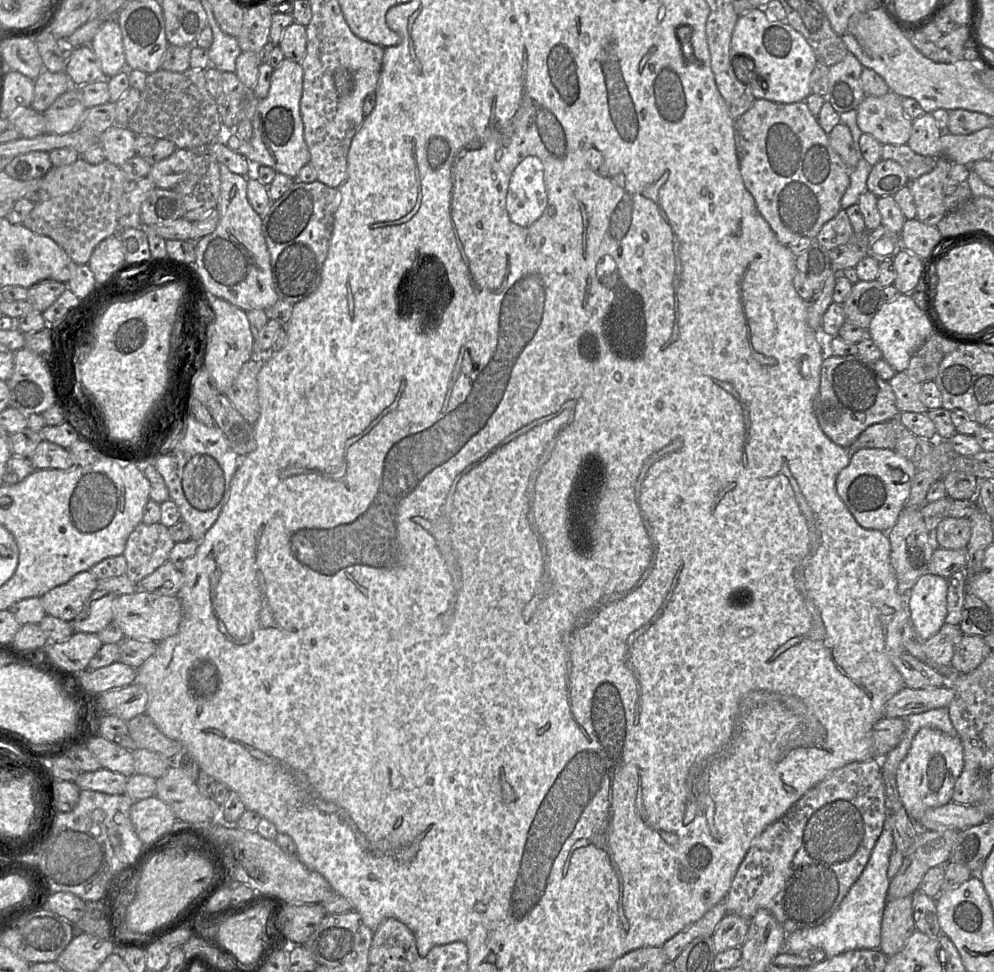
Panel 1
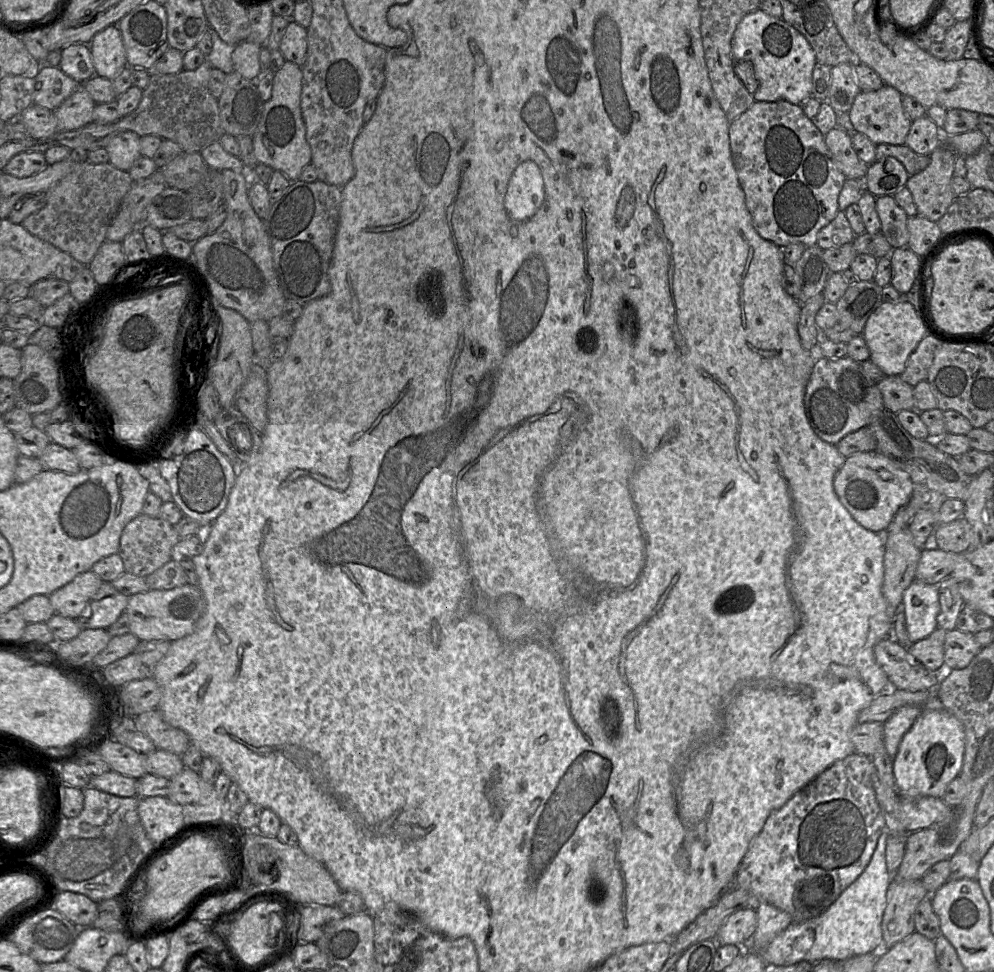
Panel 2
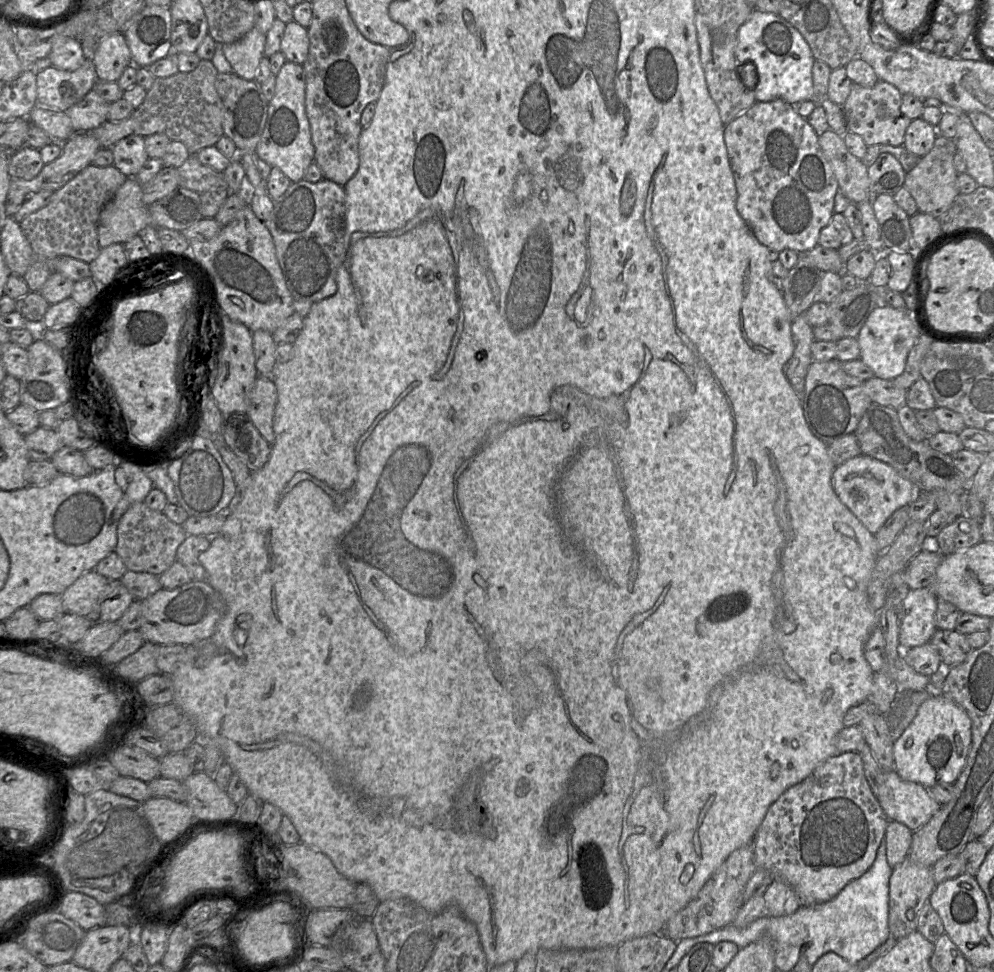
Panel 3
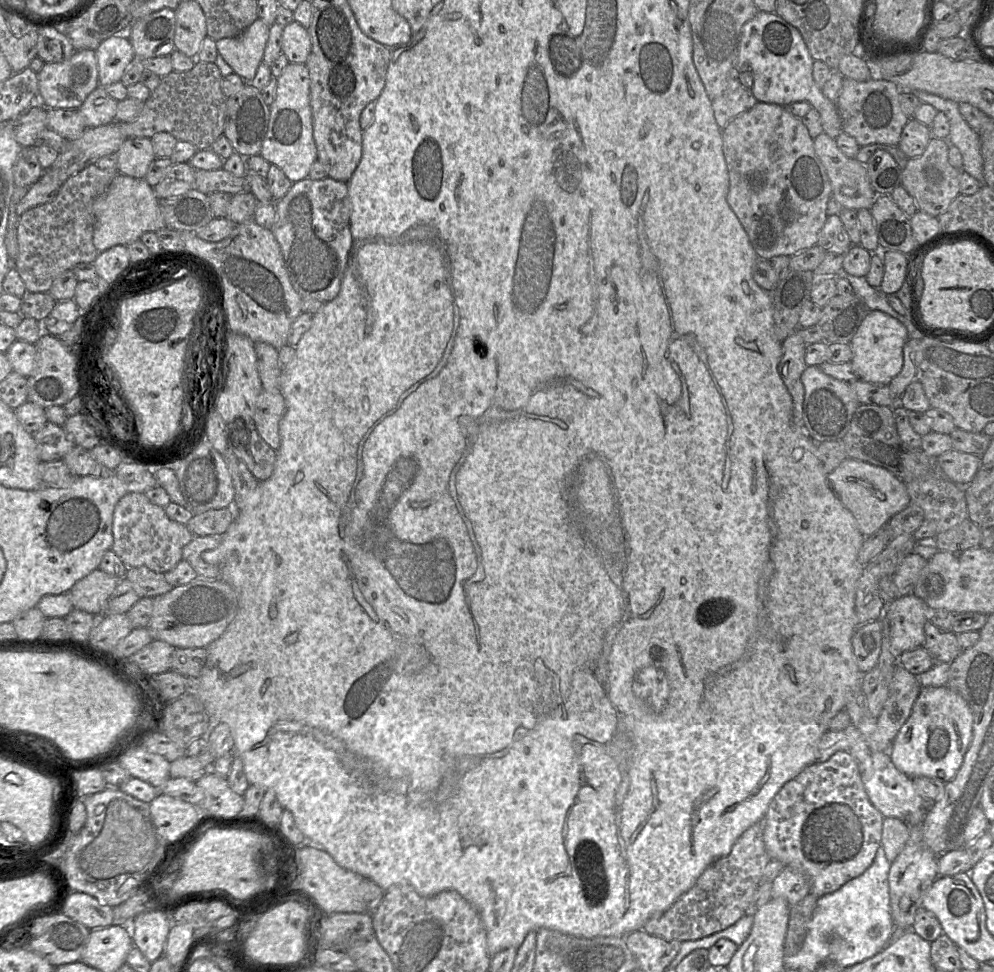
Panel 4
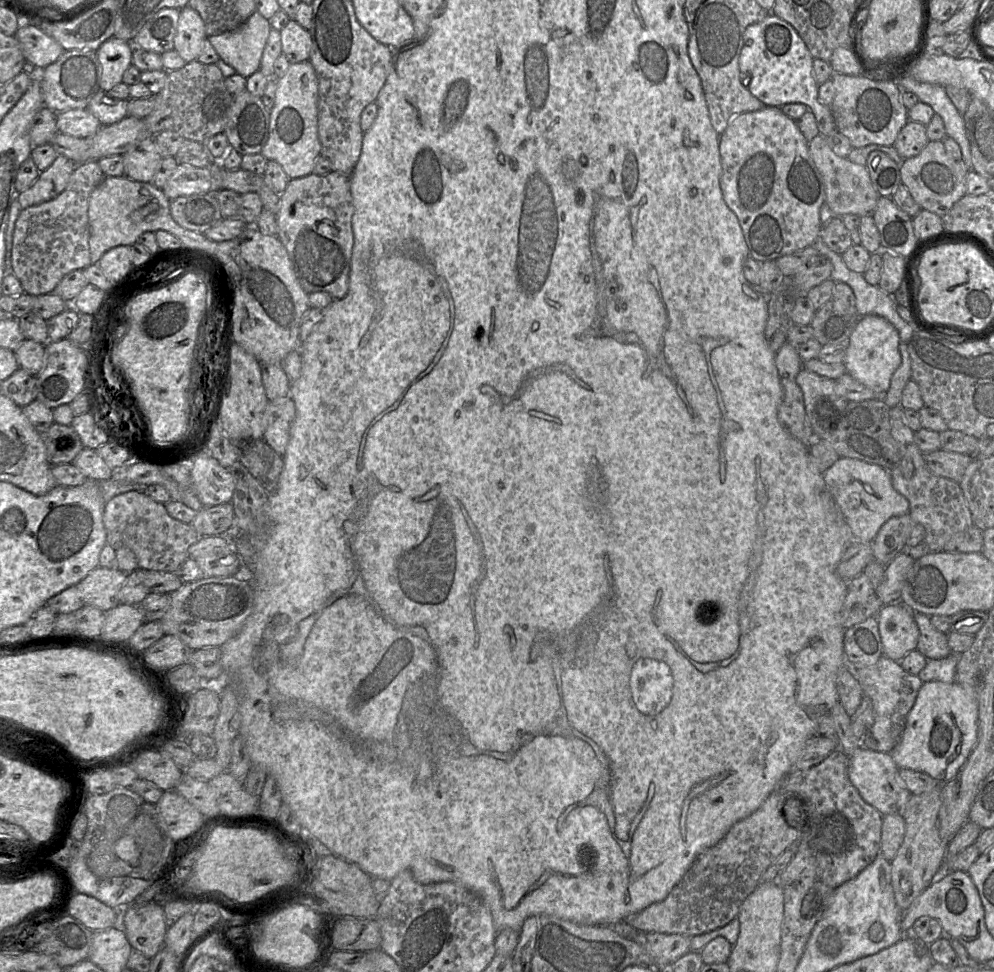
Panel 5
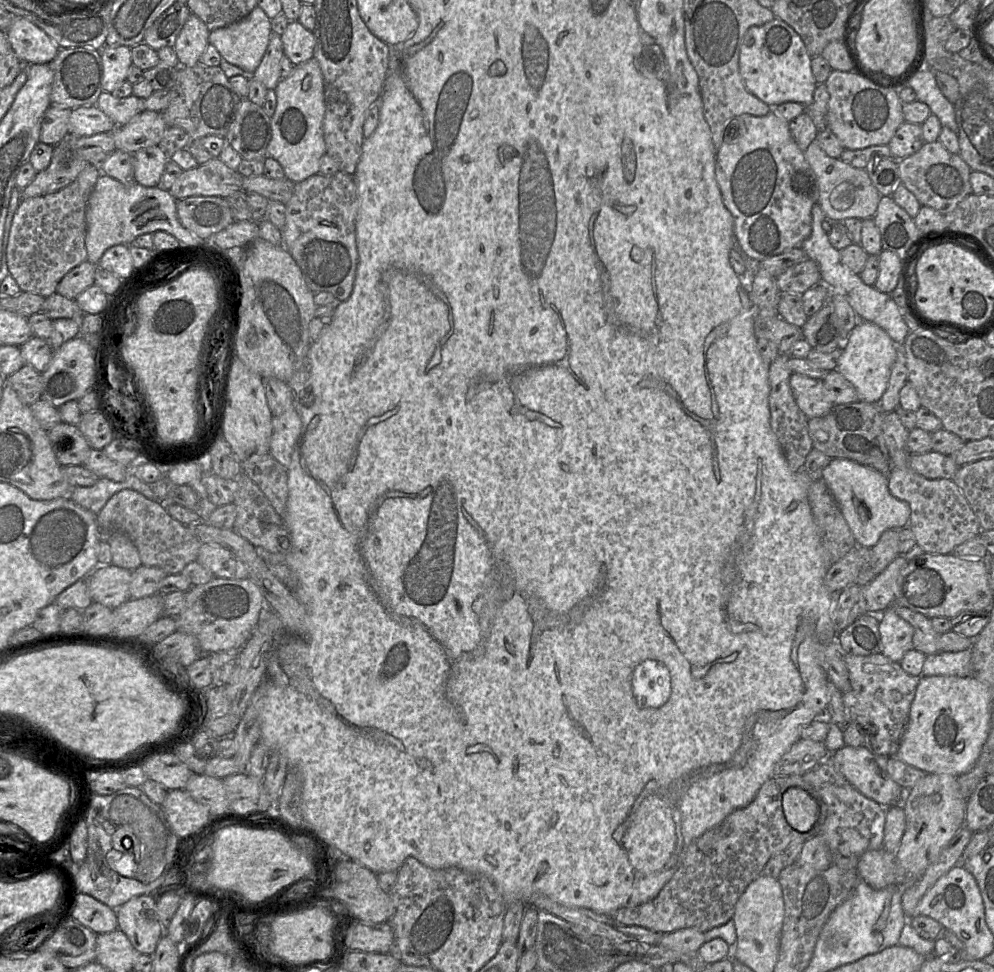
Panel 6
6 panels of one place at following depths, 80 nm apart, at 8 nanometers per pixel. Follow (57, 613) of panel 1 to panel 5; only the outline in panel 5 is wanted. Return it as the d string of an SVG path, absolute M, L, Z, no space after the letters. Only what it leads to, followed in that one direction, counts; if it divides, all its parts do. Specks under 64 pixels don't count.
M97 567L76 587L84 606L93 606L106 612L119 604L119 592L127 574L118 569Z

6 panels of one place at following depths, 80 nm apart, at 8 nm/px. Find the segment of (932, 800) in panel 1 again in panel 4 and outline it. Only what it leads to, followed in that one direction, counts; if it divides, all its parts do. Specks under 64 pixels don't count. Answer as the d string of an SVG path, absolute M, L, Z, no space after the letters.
M948 686L922 687L909 718L890 747L891 760L909 777L925 776L949 782L963 763L972 734L973 715L963 697Z

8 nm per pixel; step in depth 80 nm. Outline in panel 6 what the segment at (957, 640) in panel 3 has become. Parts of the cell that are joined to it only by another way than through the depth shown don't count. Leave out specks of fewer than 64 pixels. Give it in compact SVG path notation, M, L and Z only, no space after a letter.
M892 605L896 613L907 621L913 628L913 649L924 655L933 655L939 653L938 638L942 634L938 634L931 625L931 619L923 614L914 612L907 608Z

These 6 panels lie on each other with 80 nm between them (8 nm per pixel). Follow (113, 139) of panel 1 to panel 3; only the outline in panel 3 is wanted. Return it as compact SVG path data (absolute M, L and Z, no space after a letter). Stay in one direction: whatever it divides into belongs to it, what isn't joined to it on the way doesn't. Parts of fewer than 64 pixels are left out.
M129 135L112 147L113 165L127 177L134 177L148 160L145 150L145 136Z

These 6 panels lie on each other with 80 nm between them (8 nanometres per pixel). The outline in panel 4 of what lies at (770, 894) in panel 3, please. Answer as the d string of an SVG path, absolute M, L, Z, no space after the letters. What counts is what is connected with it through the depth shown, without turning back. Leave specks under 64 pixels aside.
M785 866L772 882L771 897L784 898L789 905L793 905L810 892L809 878L795 869Z

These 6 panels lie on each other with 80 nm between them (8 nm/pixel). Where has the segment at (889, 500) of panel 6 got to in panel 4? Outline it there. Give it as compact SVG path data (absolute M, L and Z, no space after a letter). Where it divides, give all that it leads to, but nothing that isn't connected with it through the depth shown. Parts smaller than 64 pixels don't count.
M846 458L827 474L830 487L842 504L854 516L860 532L869 537L885 525L895 514L911 503L906 484L887 469L857 459Z

